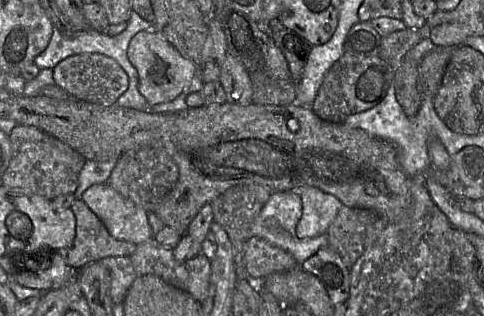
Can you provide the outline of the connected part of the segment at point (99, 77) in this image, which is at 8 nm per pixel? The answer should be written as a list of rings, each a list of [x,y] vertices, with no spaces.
[[[96,53],[70,56],[58,63],[53,70],[55,85],[73,98],[90,103],[112,105],[128,88],[128,76],[114,59]]]

